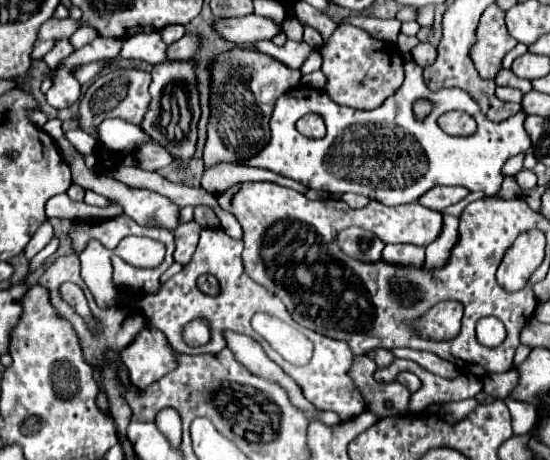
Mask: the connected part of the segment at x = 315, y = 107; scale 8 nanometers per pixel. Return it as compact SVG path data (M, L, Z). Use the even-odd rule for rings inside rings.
M402 52L402 58L406 74L402 88L374 110L354 110L340 106L332 102L324 90L302 84L288 90L274 106L270 118L272 138L266 148L262 148L258 156L250 156L250 160L238 160L238 164L272 170L276 174L298 180L312 190L324 190L330 194L356 192L386 206L416 202L422 194L438 184L464 186L472 192L494 196L504 180L504 162L530 148L530 136L524 130L526 114L520 110L508 120L492 122L460 88L430 92L424 84L422 68L414 64L408 52ZM416 100L428 100L434 106L432 112L422 120L416 118L412 108ZM452 108L468 112L476 120L478 130L470 136L450 136L442 132L436 124L436 118ZM306 112L322 114L328 128L324 138L312 140L296 130L298 118Z

